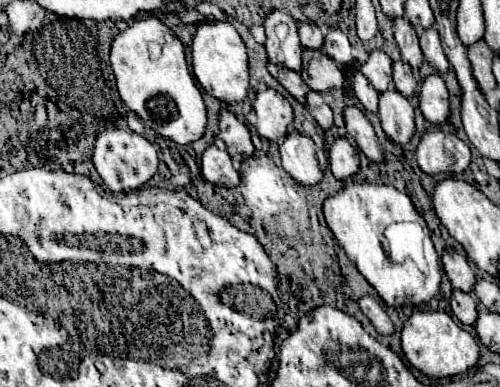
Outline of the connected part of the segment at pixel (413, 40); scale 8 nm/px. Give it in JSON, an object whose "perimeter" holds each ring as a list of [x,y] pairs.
{"perimeter":[[[403,18],[393,20],[393,28],[395,28],[395,40],[401,50],[403,62],[407,62],[413,70],[417,70],[423,62],[423,52],[419,48],[419,38],[415,28],[411,28],[411,24]]]}

